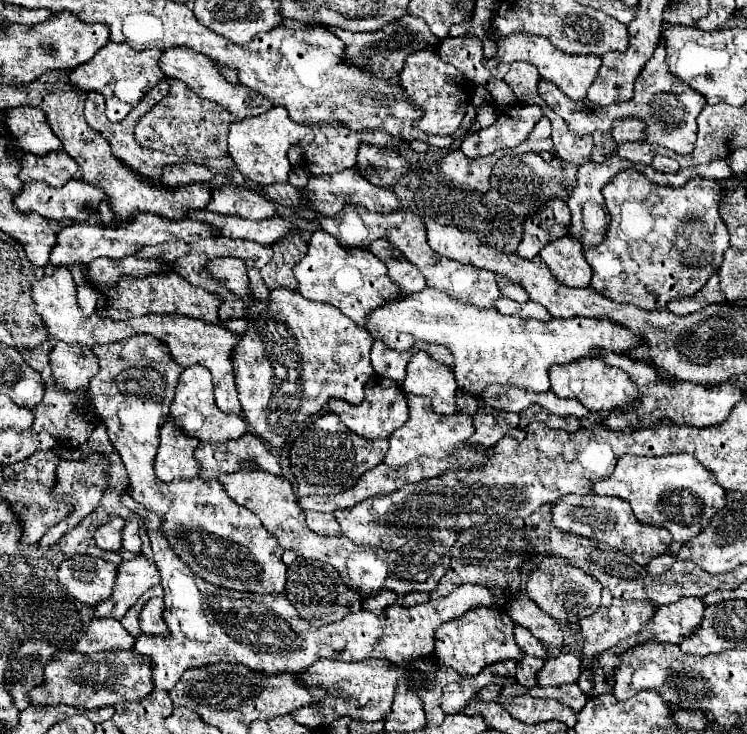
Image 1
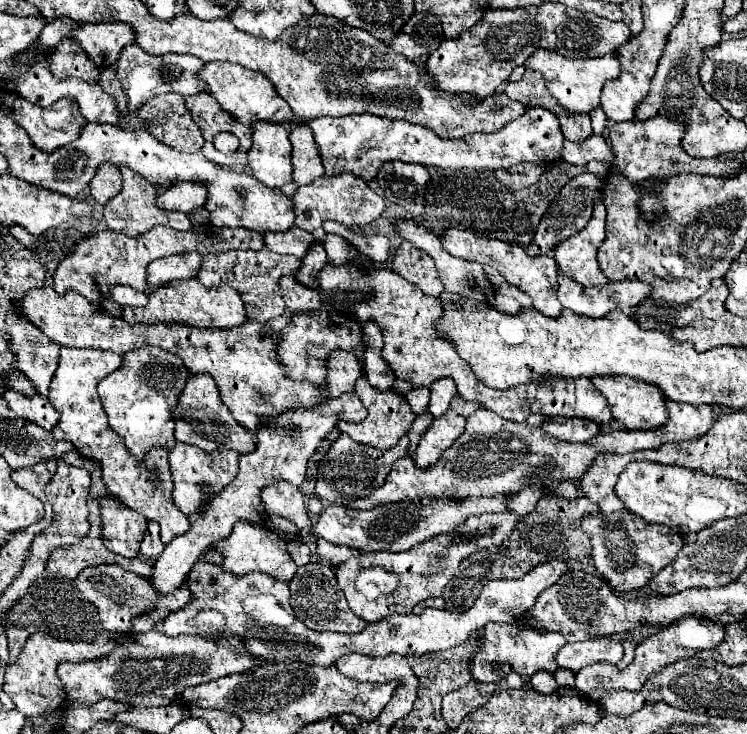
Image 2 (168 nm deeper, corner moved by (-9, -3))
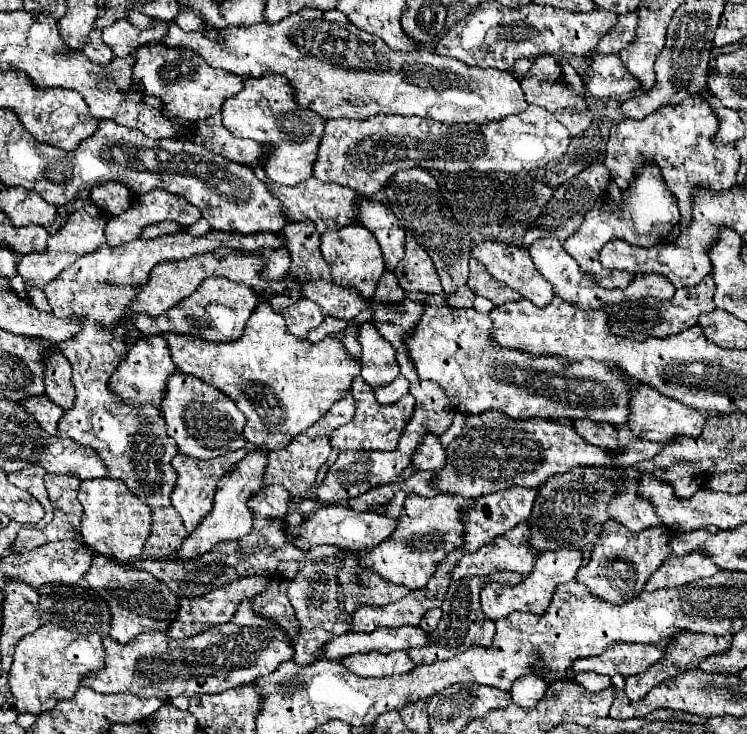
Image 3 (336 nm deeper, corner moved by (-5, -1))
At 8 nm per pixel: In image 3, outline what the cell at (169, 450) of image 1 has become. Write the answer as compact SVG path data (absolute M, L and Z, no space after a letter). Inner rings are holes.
M247 444L245 448L241 450L235 450L223 458L215 458L211 462L207 460L197 460L197 458L187 458L185 454L177 454L173 458L173 464L175 464L175 470L177 470L177 484L175 484L175 490L171 494L171 504L173 508L179 512L181 520L183 520L183 526L187 530L187 534L191 534L199 524L201 520L211 512L213 508L213 496L215 496L215 490L217 490L217 482L233 470L233 466L237 462L241 462L249 452L253 450L251 444Z

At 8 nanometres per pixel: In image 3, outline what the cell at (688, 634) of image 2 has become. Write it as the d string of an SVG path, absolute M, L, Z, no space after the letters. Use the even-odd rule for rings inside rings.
M679 634L679 638L673 638L673 642L665 648L665 656L663 662L657 662L655 666L651 666L651 670L647 670L647 674L641 674L639 678L629 678L625 684L625 694L629 700L641 700L653 686L679 676L687 670L693 670L701 664L703 658L713 656L713 654L721 654L727 652L731 646L731 638L723 638L723 636L707 636L707 634Z

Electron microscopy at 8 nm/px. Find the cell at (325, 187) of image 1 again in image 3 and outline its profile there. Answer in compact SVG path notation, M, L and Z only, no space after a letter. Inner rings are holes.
M313 176L305 182L299 182L297 186L279 186L275 182L269 182L267 188L271 194L275 194L275 198L279 198L279 202L283 202L283 214L285 214L287 222L313 220L319 234L347 226L353 220L353 216L357 214L355 202L357 202L359 194L355 190L339 186L339 184L323 184L321 180L317 180Z

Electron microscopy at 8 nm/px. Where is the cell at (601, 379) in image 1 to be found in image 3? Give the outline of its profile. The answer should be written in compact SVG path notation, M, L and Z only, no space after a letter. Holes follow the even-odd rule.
M643 384L637 386L631 394L631 418L629 418L629 428L633 432L633 436L643 438L643 440L651 440L651 442L675 442L681 436L689 436L689 438L697 438L701 436L705 426L705 418L699 410L693 410L689 406L683 406L681 402L661 396L655 388Z

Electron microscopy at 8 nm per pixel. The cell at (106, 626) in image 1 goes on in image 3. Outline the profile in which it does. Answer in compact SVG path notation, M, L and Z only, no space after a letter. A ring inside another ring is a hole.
M49 624L25 636L13 656L13 664L9 670L9 686L15 696L17 712L43 714L43 710L51 710L61 698L73 698L81 686L81 680L103 668L105 650L101 644L101 636L79 636L75 632L67 632L67 636L55 636Z

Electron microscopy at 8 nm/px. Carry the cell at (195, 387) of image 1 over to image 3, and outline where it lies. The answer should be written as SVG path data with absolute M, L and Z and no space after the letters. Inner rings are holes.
M175 372L171 378L167 378L165 386L167 390L161 402L161 410L167 422L167 434L177 442L181 454L201 460L213 460L245 446L245 416L229 396L183 372Z

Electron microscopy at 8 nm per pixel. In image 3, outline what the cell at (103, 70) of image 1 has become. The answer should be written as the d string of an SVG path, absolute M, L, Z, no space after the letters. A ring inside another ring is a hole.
M163 42L141 46L135 52L133 78L143 86L143 94L161 98L165 118L181 118L187 122L199 122L221 110L227 98L233 98L243 88L243 78L221 68L209 66L197 52L189 48L171 48Z

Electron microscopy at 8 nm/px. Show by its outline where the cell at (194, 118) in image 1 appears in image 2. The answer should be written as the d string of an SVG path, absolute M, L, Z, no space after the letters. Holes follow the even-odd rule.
M207 92L187 96L185 106L191 112L193 122L199 126L199 130L201 130L201 134L205 138L203 152L211 162L227 164L227 166L245 166L247 164L245 152L251 146L251 130L245 124L241 124L239 120L233 120L231 114L223 112L219 108L219 104ZM219 132L231 132L231 134L235 134L239 138L239 150L231 158L221 156L211 144L213 136L219 134Z

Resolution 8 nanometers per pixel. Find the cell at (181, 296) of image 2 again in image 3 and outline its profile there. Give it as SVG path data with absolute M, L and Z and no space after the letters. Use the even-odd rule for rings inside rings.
M207 278L195 294L187 296L175 310L167 310L167 314L161 314L159 318L147 318L147 314L135 314L133 324L145 334L183 334L193 338L203 338L207 342L235 342L243 336L243 328L249 320L249 316L259 306L259 296L245 284L227 280L227 278Z

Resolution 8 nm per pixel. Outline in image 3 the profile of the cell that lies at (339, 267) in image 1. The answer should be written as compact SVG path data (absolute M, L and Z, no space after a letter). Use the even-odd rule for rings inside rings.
M429 296L425 302L425 314L421 316L415 332L405 336L407 350L417 366L417 374L423 380L433 380L441 384L447 396L453 400L457 412L481 414L485 410L501 410L511 418L553 418L553 420L579 420L587 418L593 422L611 422L627 424L631 414L631 392L637 382L625 374L619 366L595 360L567 360L557 356L533 356L517 348L503 348L493 338L493 322L487 314L479 314L473 308L469 310L447 310L441 296Z

